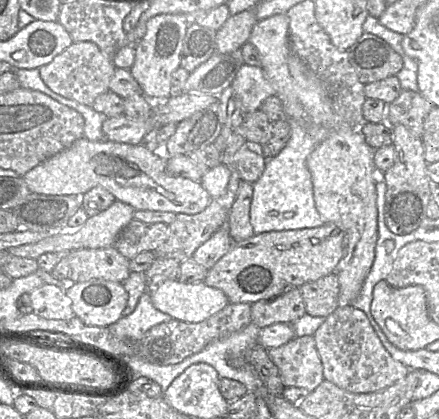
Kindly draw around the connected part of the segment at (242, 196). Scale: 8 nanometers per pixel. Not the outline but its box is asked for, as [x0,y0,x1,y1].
[226,179,255,243]

